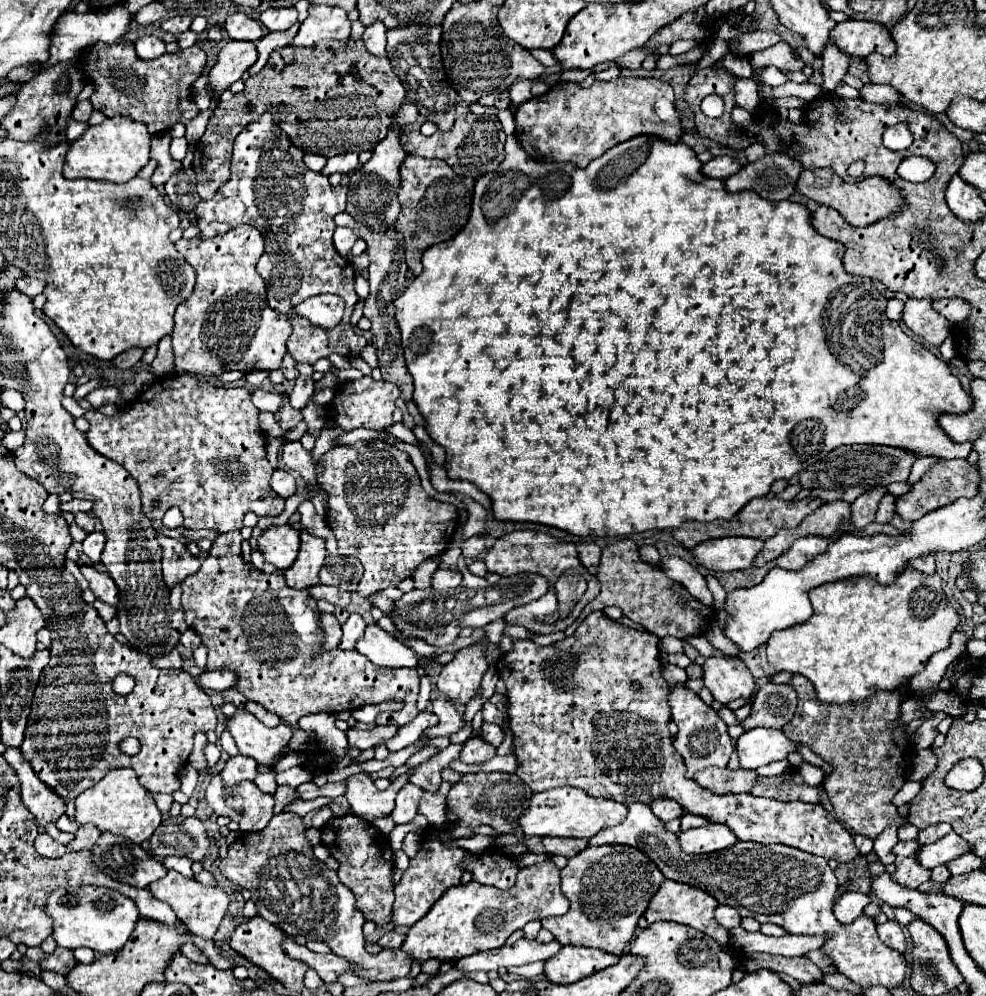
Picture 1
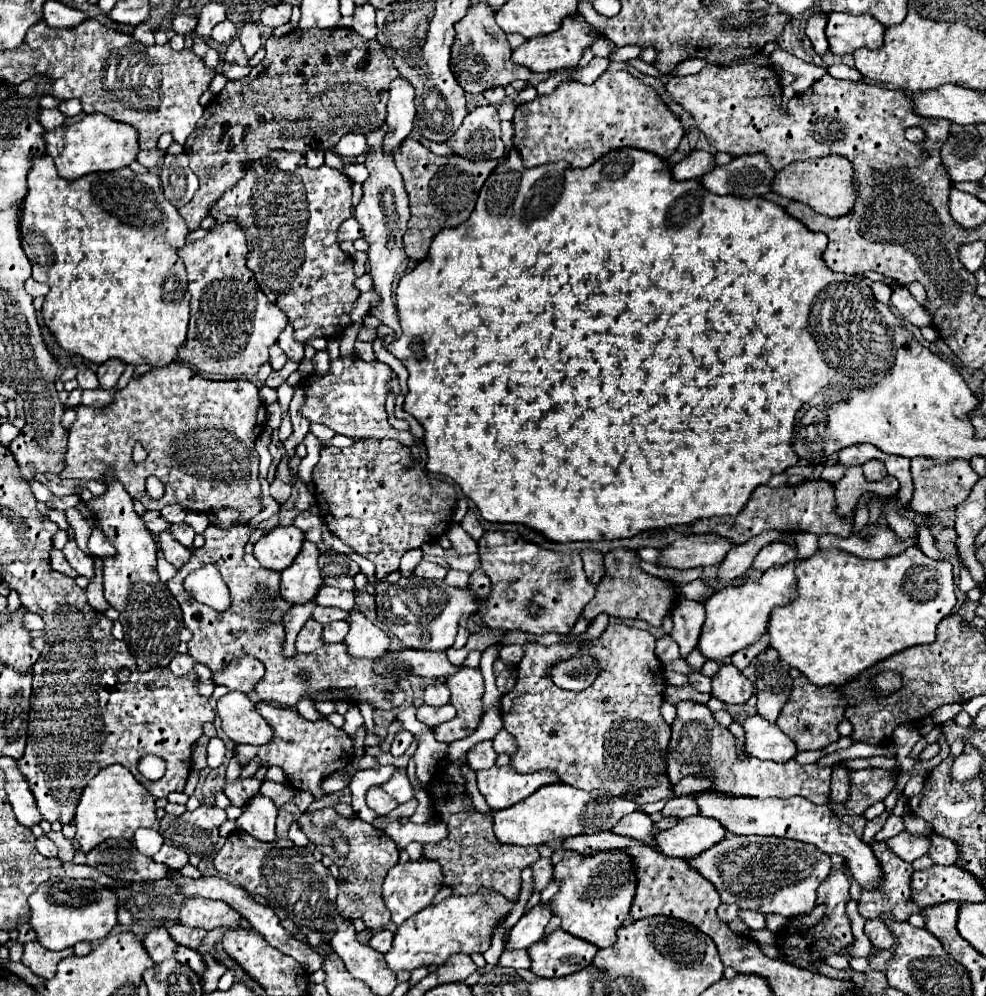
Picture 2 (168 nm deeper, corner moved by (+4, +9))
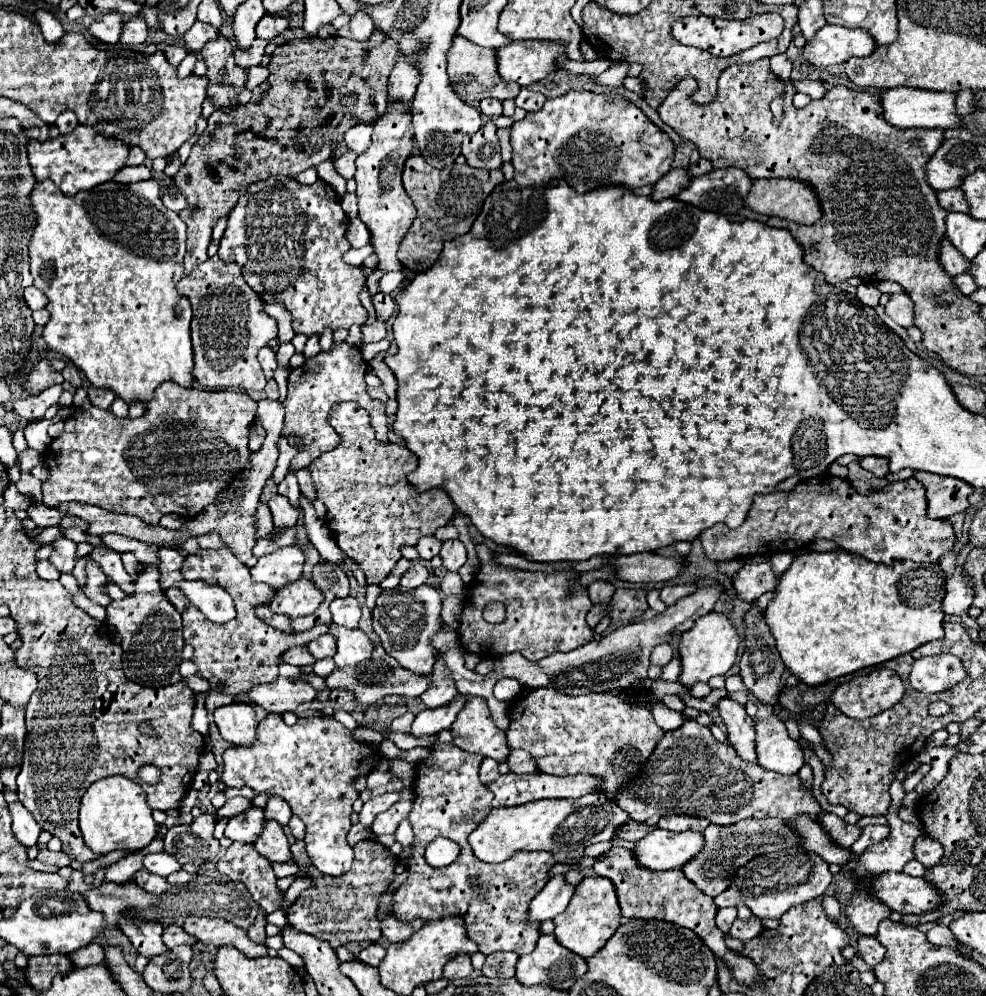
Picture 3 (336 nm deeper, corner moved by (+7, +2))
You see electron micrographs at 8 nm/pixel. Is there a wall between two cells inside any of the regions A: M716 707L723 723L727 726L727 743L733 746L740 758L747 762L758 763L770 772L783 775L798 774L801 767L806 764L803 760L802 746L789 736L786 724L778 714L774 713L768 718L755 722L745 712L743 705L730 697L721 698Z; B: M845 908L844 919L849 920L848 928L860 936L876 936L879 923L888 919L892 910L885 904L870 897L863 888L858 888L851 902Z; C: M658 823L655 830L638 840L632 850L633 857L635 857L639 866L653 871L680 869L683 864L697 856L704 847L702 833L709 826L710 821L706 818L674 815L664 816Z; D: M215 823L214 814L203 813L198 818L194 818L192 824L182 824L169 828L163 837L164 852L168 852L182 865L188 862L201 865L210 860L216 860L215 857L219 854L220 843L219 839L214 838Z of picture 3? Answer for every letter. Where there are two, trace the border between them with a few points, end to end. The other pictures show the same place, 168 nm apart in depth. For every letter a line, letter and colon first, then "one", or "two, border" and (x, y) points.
A: two, border (756, 722), (754, 724), (755, 751), (758, 762)
B: one
C: two, border (657, 827), (673, 831), (692, 830), (701, 833)
D: one

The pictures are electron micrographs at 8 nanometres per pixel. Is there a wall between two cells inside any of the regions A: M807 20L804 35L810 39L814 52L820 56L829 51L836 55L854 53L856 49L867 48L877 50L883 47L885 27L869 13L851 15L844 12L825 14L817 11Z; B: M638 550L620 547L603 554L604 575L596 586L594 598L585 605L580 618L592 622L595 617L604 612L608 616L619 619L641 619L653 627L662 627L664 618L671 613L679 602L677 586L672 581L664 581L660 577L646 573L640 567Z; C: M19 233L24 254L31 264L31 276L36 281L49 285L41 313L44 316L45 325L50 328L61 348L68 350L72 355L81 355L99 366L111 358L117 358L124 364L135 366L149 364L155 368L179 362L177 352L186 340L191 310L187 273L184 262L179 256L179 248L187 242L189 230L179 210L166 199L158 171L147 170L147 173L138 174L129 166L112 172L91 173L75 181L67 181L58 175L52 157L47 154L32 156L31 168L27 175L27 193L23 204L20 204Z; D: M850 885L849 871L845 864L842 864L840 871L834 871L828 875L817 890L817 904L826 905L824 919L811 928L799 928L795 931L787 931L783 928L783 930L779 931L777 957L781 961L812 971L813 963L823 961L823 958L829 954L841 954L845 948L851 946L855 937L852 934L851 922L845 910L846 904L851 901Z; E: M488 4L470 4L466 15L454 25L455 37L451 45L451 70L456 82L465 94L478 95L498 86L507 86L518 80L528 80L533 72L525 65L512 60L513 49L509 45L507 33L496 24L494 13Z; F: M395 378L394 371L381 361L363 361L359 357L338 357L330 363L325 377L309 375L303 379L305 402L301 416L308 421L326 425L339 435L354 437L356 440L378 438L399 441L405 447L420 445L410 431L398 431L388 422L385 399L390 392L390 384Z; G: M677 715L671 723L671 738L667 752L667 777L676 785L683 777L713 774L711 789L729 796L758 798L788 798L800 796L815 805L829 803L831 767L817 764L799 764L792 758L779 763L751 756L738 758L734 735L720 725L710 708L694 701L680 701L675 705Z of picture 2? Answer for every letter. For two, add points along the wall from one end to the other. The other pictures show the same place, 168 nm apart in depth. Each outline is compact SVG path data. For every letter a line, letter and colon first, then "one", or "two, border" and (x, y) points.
A: two, border (827, 14), (824, 32), (830, 50)
B: one
C: one
D: one
E: one
F: one
G: one

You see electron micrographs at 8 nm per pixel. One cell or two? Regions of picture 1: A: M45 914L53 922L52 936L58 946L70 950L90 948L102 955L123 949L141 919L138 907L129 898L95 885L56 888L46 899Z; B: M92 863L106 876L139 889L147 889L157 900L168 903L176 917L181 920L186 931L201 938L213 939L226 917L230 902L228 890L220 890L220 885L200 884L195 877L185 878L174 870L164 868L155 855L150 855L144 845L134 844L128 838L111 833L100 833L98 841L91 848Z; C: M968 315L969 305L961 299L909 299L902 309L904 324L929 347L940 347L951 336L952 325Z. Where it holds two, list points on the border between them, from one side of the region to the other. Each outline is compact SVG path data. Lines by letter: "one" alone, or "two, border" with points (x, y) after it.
A: one
B: two, border (169, 871), (157, 880), (146, 888)
C: two, border (933, 301), (930, 305), (953, 324)

